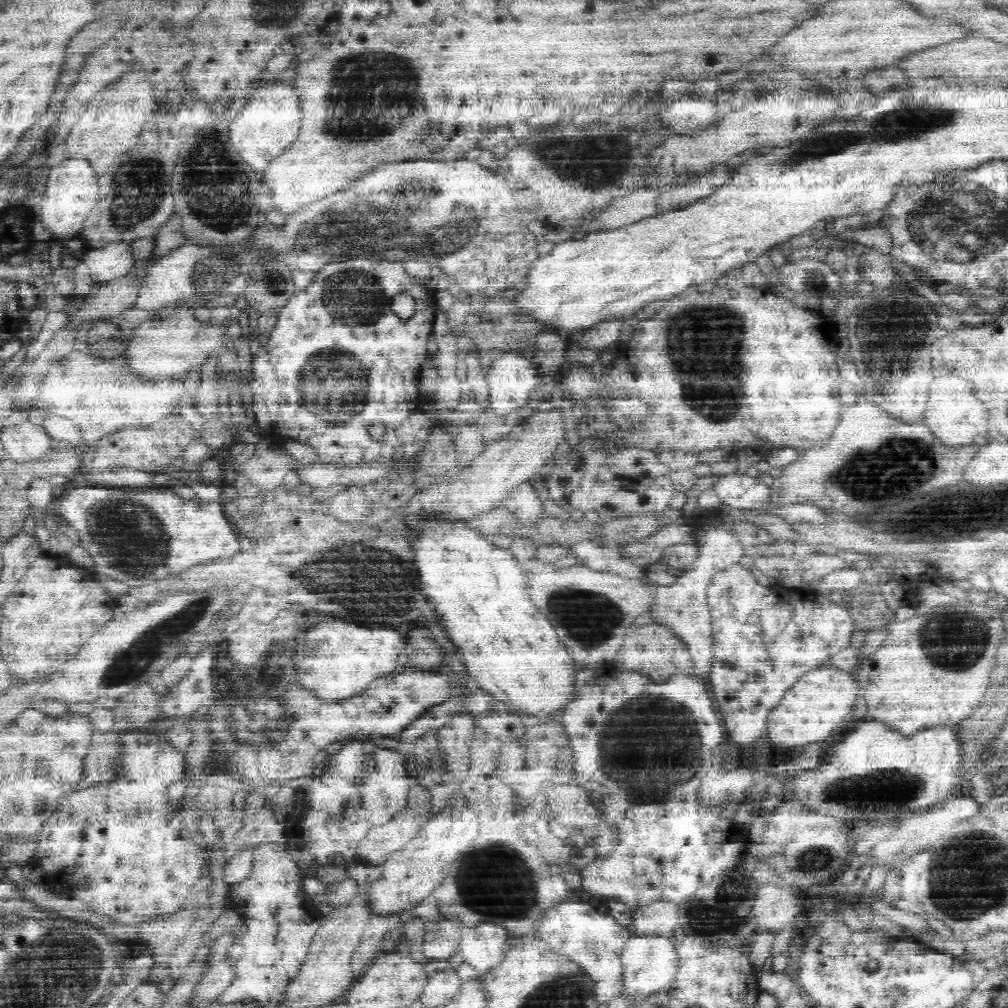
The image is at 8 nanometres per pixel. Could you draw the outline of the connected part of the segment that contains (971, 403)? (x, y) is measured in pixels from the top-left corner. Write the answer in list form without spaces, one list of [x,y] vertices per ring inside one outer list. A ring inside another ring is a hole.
[[[930,392],[924,418],[932,426],[934,434],[938,438],[944,438],[944,442],[952,446],[962,446],[970,441],[978,441],[980,436],[986,435],[986,424],[988,424],[988,412],[982,400],[972,392],[962,394],[946,394],[946,392]]]

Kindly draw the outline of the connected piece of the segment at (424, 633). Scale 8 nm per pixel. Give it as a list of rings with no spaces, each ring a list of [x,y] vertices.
[[[414,630],[406,636],[406,648],[410,667],[418,667],[427,671],[440,671],[441,656],[437,650],[433,634],[428,630]]]

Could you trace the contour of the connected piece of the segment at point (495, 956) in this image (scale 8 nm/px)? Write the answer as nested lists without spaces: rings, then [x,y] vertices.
[[[480,922],[476,927],[466,927],[456,961],[463,961],[478,968],[480,974],[492,971],[502,960],[511,944],[508,930],[492,922]]]

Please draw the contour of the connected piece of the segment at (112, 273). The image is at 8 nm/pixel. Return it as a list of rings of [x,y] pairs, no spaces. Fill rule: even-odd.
[[[108,244],[99,249],[87,248],[81,258],[88,265],[93,282],[110,282],[126,276],[140,250],[128,244]]]

